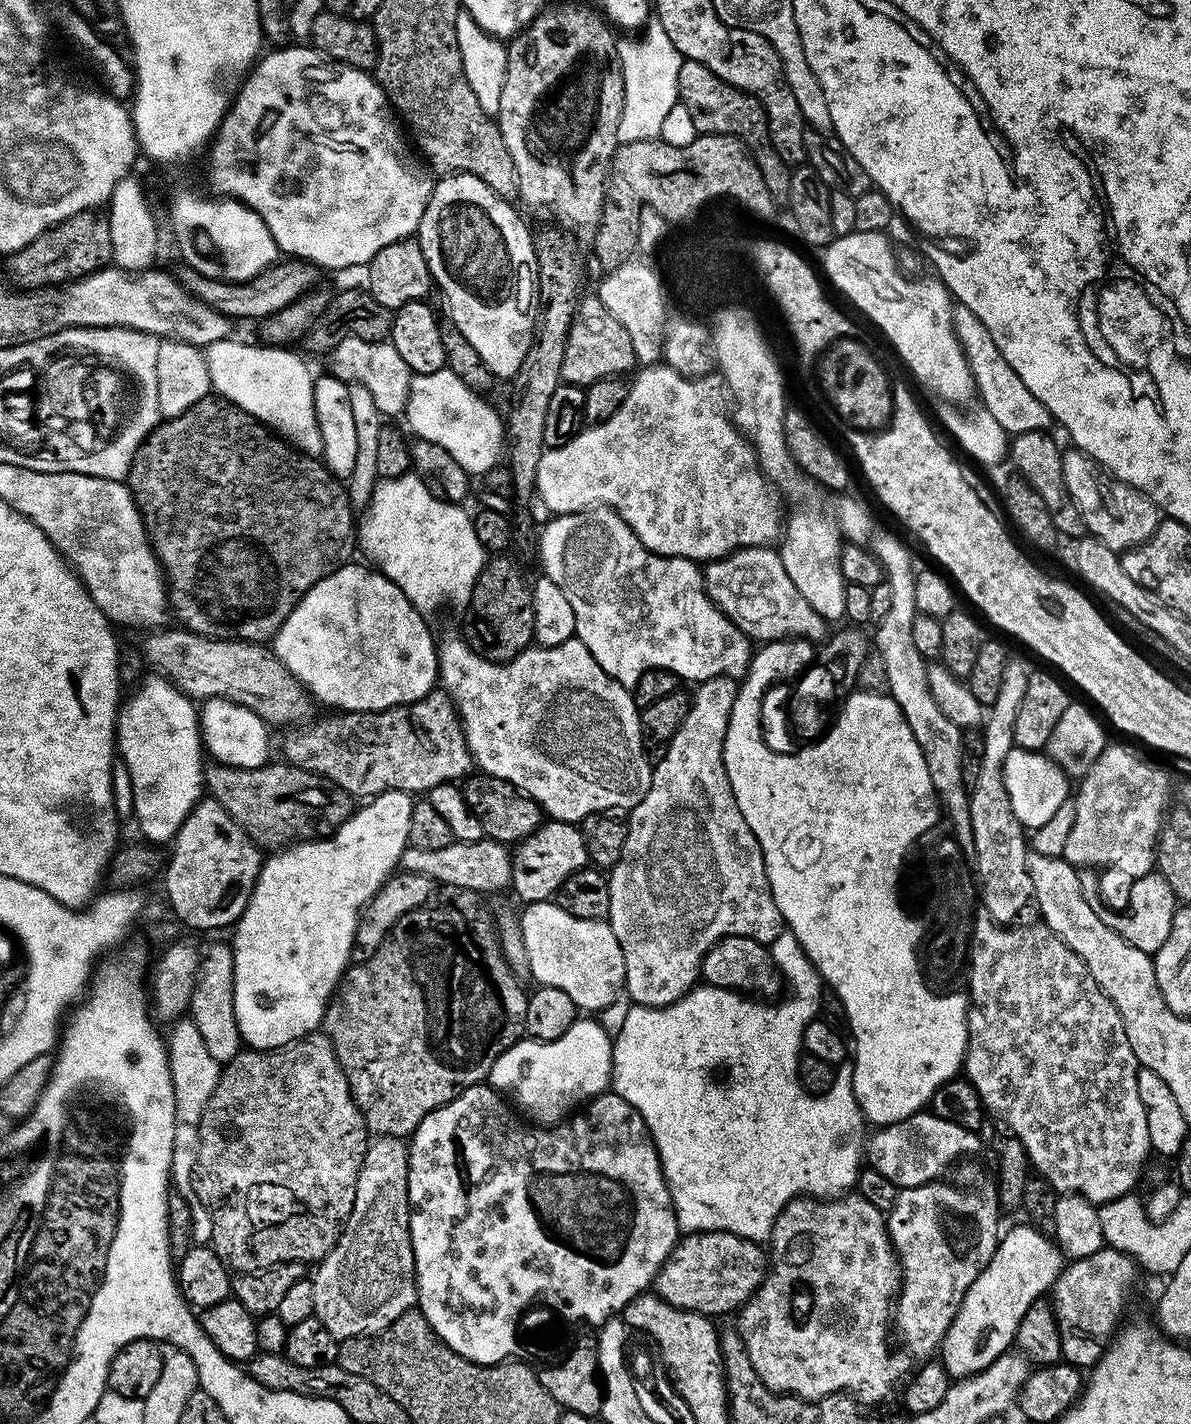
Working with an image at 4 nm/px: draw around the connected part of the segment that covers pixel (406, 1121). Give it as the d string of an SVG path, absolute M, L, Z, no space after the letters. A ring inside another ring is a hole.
M441 887L434 902L401 918L394 926L394 930L390 930L390 934L386 934L382 946L378 946L378 950L374 950L374 954L370 954L370 958L353 963L341 976L340 983L332 993L332 999L328 1001L328 1008L324 1011L322 1031L330 1038L330 1042L334 1046L334 1054L346 1074L346 1082L350 1086L354 1102L362 1114L369 1133L376 1136L411 1137L418 1122L422 1122L422 1118L426 1118L426 1114L446 1106L470 1086L487 1081L492 1075L492 1067L498 1057L507 1048L518 1043L525 1035L526 1002L529 993L526 988L524 992L524 988L520 984L523 984L521 977L512 971L502 954L497 925L488 917L481 893L471 892L465 888ZM468 904L472 904L472 912L476 912L476 916L468 916Z

